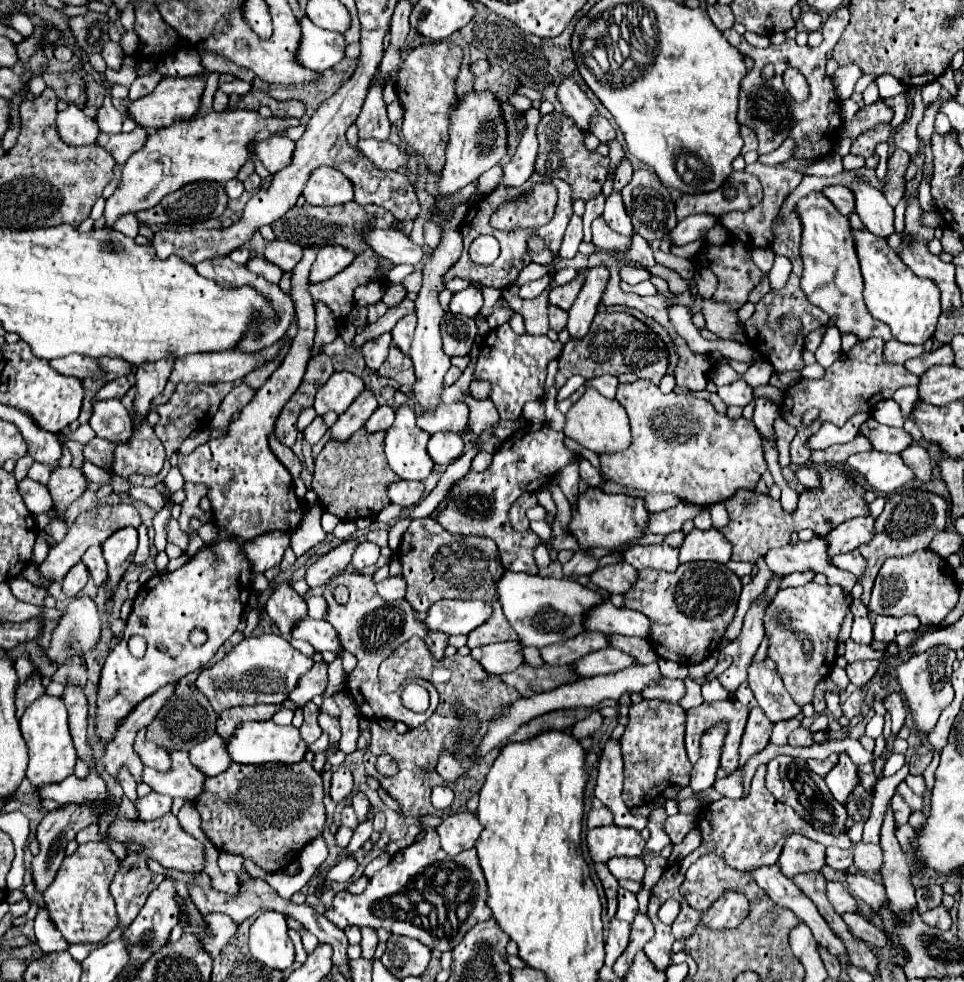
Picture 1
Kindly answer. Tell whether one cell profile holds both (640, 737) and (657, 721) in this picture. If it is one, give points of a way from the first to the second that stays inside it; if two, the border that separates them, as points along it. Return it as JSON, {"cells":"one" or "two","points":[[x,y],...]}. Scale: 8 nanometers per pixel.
{"cells":"one","points":[[647,727]]}

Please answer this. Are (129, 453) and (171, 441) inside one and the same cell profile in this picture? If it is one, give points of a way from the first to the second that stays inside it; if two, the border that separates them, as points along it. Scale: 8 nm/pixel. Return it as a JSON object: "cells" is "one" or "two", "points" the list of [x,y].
{"cells":"two","points":[[128,477],[135,473],[143,474],[143,476],[156,476],[164,467],[166,450],[156,436],[154,427]]}

